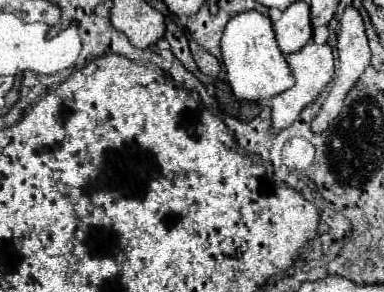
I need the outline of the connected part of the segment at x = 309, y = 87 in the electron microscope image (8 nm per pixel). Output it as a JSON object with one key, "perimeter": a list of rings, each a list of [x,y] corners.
{"perimeter":[[[309,42],[299,52],[289,54],[287,56],[287,64],[291,66],[291,72],[295,76],[295,86],[289,88],[289,90],[285,90],[285,92],[281,92],[279,96],[273,96],[271,98],[271,110],[273,110],[273,114],[271,114],[271,132],[269,134],[273,138],[281,130],[289,128],[297,120],[297,116],[301,114],[301,110],[307,104],[315,102],[315,98],[325,90],[325,86],[331,82],[333,72],[335,72],[335,60],[333,60],[333,52],[331,52],[331,46],[329,44],[319,46],[315,42]]]}

